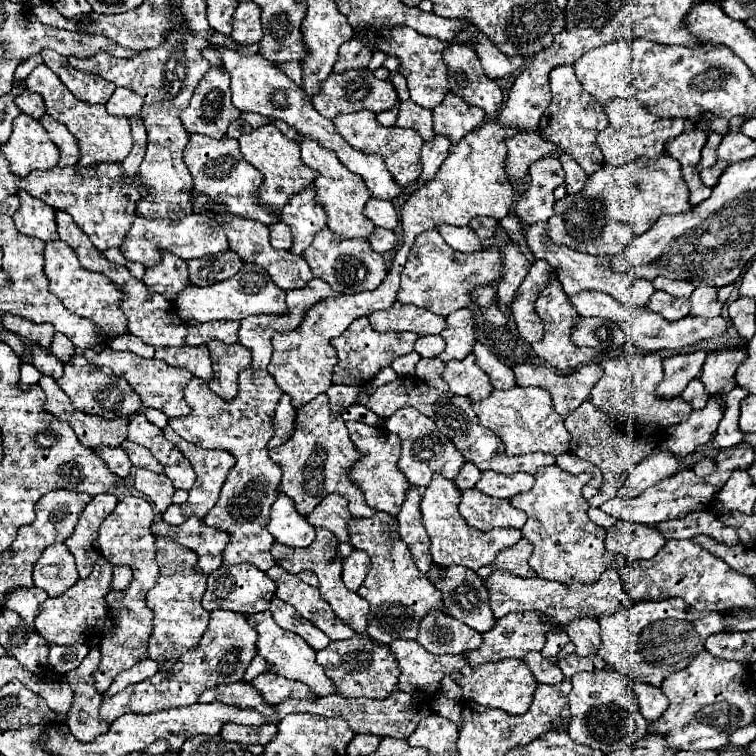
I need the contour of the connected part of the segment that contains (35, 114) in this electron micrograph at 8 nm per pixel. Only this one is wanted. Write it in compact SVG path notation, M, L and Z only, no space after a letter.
M25 90L23 94L19 94L19 96L15 98L15 104L21 108L21 112L23 112L23 114L31 116L33 120L39 120L39 118L45 114L43 98L41 98L39 94L35 94L35 92Z

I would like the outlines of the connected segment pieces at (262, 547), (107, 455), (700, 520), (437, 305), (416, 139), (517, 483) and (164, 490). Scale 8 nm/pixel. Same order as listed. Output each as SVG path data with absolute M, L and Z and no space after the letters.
M245 368L241 372L241 378L239 378L239 394L237 394L237 398L233 402L219 400L219 396L215 396L209 390L205 380L193 378L187 384L187 388L185 388L185 402L189 404L191 414L183 416L183 418L171 418L169 420L169 426L183 440L187 440L191 444L197 444L201 448L221 448L221 450L231 452L237 458L237 464L231 468L229 476L227 476L227 482L223 484L223 490L221 490L221 496L219 496L217 504L209 510L209 514L203 518L203 522L207 526L213 526L213 528L223 530L223 532L229 534L231 540L229 540L229 544L227 544L227 548L223 552L223 562L227 562L227 564L249 562L249 564L255 564L263 572L267 572L275 564L275 560L271 556L271 546L273 546L275 538L269 534L267 524L269 524L269 510L271 510L271 506L273 506L273 502L277 498L277 488L279 488L279 480L281 480L281 466L275 464L269 458L267 442L275 434L273 418L275 418L275 406L281 400L281 396L283 396L283 390L275 384L275 378L269 376L267 370Z
M99 448L97 452L109 466L109 470L119 476L119 478L127 478L131 474L131 460L127 460L127 454L119 448Z
M709 510L691 512L691 516L685 516L685 520L671 520L671 522L657 524L657 530L665 538L695 538L695 536L703 534L703 536L709 536L721 544L727 544L727 546L737 544L735 528L725 526Z
M427 230L419 234L409 250L407 264L401 270L399 302L407 302L425 308L433 314L447 316L459 308L469 306L469 292L477 286L495 284L501 276L501 248L497 244L483 248L481 252L463 254L447 246L437 230Z
M359 110L359 112L351 112L351 114L343 114L337 116L335 126L339 130L339 134L355 148L361 150L365 154L377 154L385 160L387 170L393 174L393 178L397 180L399 186L407 188L409 184L417 182L419 174L421 174L421 162L419 162L419 152L423 146L421 136L415 130L405 130L405 128L383 128L377 120L375 114L369 110Z
M489 470L489 472L483 472L483 476L475 484L475 488L493 498L513 498L515 494L531 490L533 484L535 484L535 478L525 472L499 474L499 472Z
M137 470L135 472L135 490L139 490L157 512L165 512L171 506L171 496L175 492L175 486L165 474L155 474L149 470Z

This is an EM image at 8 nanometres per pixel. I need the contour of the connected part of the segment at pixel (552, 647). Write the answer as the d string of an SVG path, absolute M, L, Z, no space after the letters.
M547 632L547 642L545 642L541 654L547 658L557 656L559 650L567 644L567 640L569 640L569 636L565 632Z

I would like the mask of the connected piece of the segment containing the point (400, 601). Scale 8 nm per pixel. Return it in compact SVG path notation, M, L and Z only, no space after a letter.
M375 512L371 518L351 518L349 542L353 548L367 552L371 558L371 570L357 590L371 606L369 614L369 636L381 644L391 644L393 640L415 640L419 630L419 620L429 610L445 610L439 590L421 574L413 560L407 544L397 534L397 518L387 512Z

